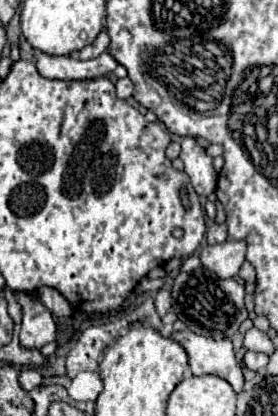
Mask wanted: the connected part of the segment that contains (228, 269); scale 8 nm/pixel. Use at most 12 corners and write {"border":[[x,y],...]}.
{"border":[[245,242],[205,244],[201,264],[235,278],[245,262]]}

